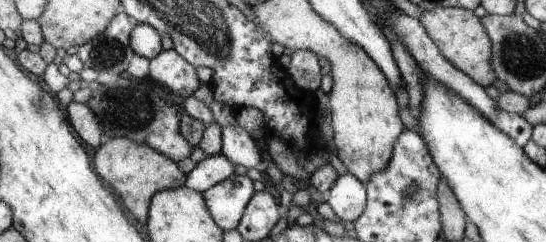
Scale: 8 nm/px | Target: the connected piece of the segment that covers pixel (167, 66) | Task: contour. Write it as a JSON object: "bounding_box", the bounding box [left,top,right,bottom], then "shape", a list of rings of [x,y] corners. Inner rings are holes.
{"bounding_box":[149,50,200,96],"shape":[[[174,50],[161,51],[150,60],[149,76],[152,82],[168,87],[180,96],[192,96],[199,88],[200,81],[195,67]]]}

